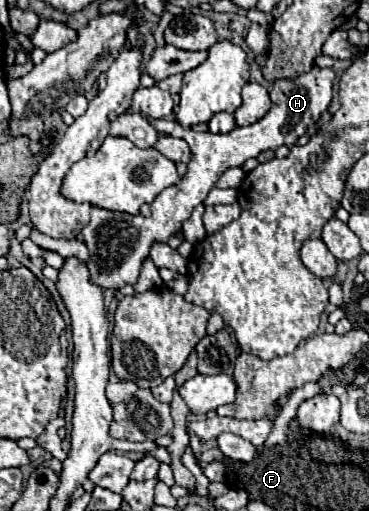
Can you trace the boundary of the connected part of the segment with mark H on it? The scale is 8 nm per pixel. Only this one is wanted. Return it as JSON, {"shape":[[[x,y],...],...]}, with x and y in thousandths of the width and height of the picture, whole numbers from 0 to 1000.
{"shape":[[[854,129],[843,141],[778,160],[745,160],[729,188],[740,192],[734,215],[680,247],[642,247],[621,262],[523,258],[480,239],[458,235],[404,235],[431,264],[480,266],[507,274],[518,290],[518,313],[507,341],[463,368],[447,368],[415,395],[415,423],[355,423],[339,415],[301,415],[279,407],[247,411],[247,434],[225,446],[225,466],[241,485],[247,509],[236,513],[247,548],[274,564],[328,564],[333,556],[366,556],[388,509],[404,501],[404,485],[420,474],[453,474],[458,462],[491,454],[496,431],[518,423],[518,411],[545,399],[566,372],[583,364],[593,344],[621,329],[653,329],[664,313],[696,309],[702,297],[751,294],[756,286],[799,286],[799,278],[886,219],[902,192],[902,133]]]}

